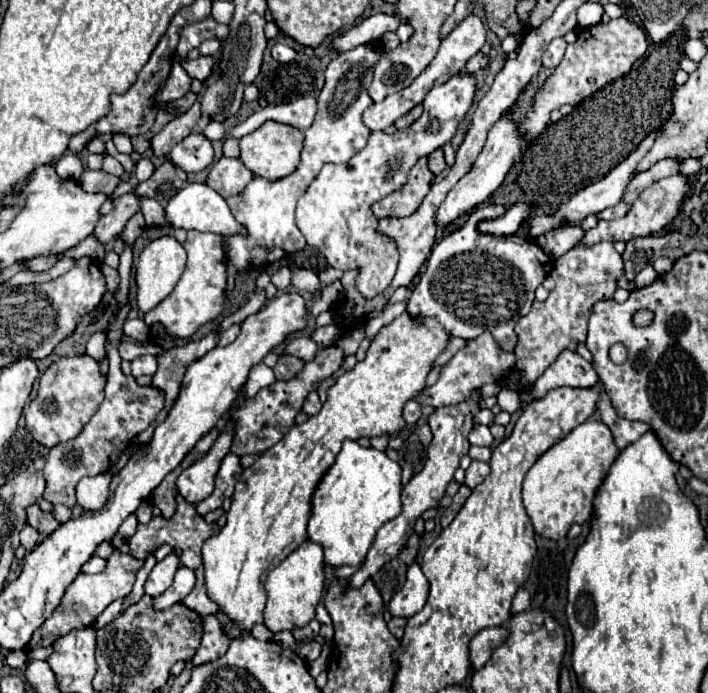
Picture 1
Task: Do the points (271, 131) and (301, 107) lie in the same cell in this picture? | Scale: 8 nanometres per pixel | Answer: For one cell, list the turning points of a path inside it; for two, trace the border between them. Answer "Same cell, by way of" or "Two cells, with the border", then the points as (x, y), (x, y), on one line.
Two cells, with the border (240, 140), (270, 120), (290, 125), (304, 132)

